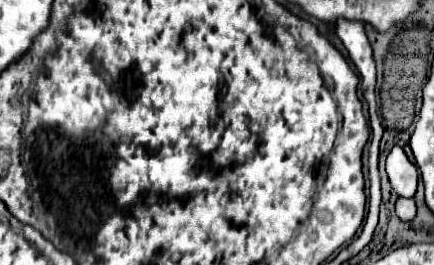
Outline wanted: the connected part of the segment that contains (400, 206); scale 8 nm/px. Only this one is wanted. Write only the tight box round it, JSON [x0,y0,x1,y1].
[397,199,415,221]

